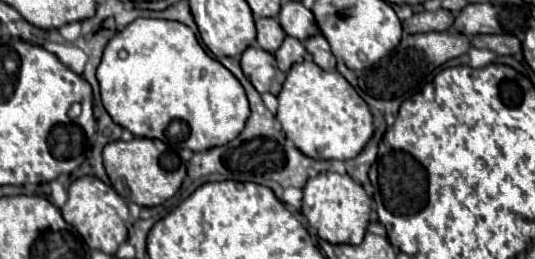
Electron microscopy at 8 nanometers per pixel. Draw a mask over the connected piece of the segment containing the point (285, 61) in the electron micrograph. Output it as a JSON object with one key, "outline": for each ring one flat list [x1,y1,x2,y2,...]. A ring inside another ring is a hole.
{"outline":[[286,36,282,46,276,50,276,62,278,62,278,68,280,70,288,70,294,62,302,62,306,58,306,48,300,40,292,38,292,36]]}

